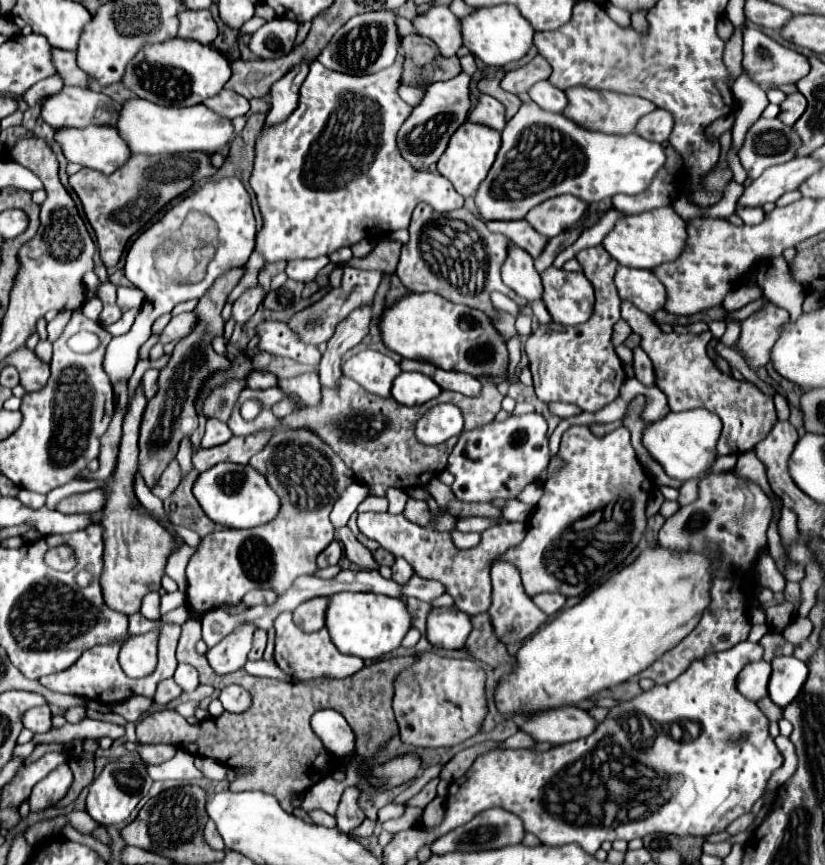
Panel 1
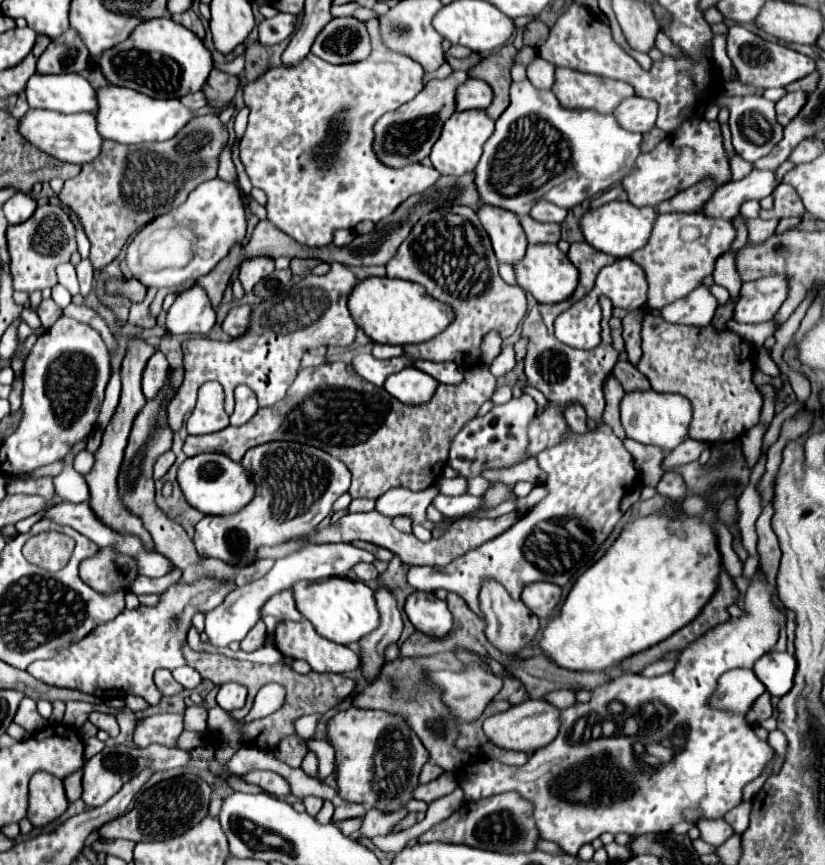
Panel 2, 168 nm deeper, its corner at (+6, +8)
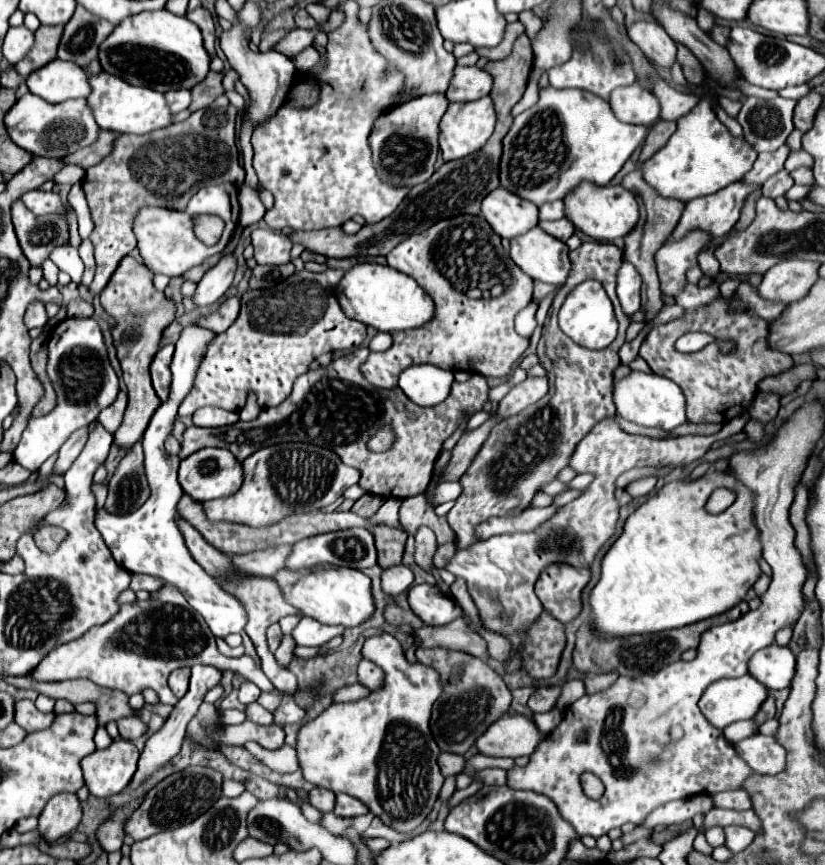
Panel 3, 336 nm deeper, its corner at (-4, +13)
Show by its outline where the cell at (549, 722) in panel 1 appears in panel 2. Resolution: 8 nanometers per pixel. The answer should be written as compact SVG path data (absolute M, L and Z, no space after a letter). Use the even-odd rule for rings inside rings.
M525 700L521 704L511 706L507 712L489 716L483 722L483 732L487 740L503 750L515 750L515 752L535 752L541 746L547 746L559 732L559 710L551 706L545 700Z

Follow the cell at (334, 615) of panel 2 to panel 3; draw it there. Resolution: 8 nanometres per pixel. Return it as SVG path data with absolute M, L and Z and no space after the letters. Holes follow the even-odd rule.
M321 567L311 571L279 571L275 577L285 599L301 611L301 615L313 617L323 625L343 625L345 629L359 627L375 613L371 579L357 569Z

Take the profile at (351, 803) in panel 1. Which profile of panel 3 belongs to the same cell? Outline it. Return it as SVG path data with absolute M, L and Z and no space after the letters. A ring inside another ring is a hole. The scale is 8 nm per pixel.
M335 793L335 797L337 797L337 803L335 803L333 813L335 813L337 817L357 817L357 815L365 815L365 813L369 813L367 805L361 803L359 799L351 797L351 795Z

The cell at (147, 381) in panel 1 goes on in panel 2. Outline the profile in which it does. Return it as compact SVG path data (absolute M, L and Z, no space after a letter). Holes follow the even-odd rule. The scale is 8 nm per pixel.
M155 352L143 372L143 394L147 400L153 400L155 394L159 394L159 390L163 388L165 380L167 380L167 370L169 370L169 362L165 358L163 352Z

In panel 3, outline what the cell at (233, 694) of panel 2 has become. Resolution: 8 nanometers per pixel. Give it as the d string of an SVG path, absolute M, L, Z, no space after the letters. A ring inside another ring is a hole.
M245 681L245 683L239 687L239 701L241 701L243 705L255 703L259 695L261 695L261 689L259 689L255 683L251 683L251 681Z

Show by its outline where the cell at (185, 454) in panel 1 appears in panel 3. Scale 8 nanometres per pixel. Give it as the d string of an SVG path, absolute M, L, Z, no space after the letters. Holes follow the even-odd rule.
M303 269L273 289L243 293L237 321L209 343L195 385L181 403L179 415L193 415L205 405L239 411L245 405L247 391L257 393L261 407L277 407L289 397L293 381L307 373L315 357L339 349L357 349L367 337L367 327L349 319L337 301L335 289L343 275L343 269L323 273Z

